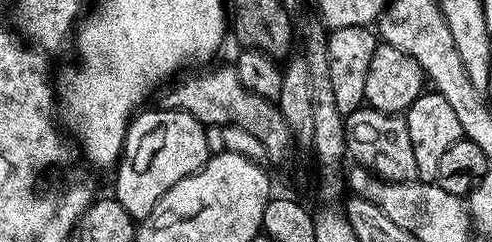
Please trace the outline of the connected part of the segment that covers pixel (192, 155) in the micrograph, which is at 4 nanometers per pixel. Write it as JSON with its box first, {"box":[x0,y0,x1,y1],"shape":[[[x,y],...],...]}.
{"box":[113,109,209,221],"shape":[[[143,109],[132,118],[123,143],[123,153],[117,164],[113,197],[130,213],[131,218],[142,221],[153,213],[157,201],[185,177],[204,167],[209,158],[204,124],[182,109]]]}

